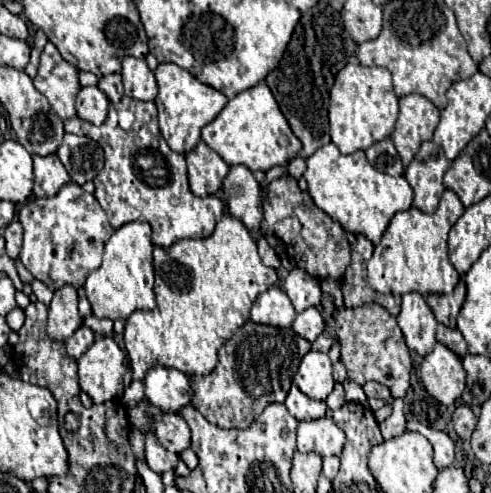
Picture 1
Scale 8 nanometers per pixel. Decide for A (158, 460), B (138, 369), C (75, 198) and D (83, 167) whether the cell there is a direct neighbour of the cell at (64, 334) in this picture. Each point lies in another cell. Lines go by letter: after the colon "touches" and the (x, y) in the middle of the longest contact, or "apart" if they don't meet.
A: apart
B: apart
C: touches (65, 284)
D: apart

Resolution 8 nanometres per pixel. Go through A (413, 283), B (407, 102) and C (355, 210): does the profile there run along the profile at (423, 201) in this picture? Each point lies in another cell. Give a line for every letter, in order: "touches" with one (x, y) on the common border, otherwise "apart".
A: touches (433, 211)
B: touches (417, 151)
C: touches (411, 189)

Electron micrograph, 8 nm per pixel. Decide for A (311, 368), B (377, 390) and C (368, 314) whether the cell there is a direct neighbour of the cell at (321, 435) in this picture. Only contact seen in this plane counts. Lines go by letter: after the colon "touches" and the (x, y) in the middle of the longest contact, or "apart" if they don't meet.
A: apart
B: apart
C: apart

